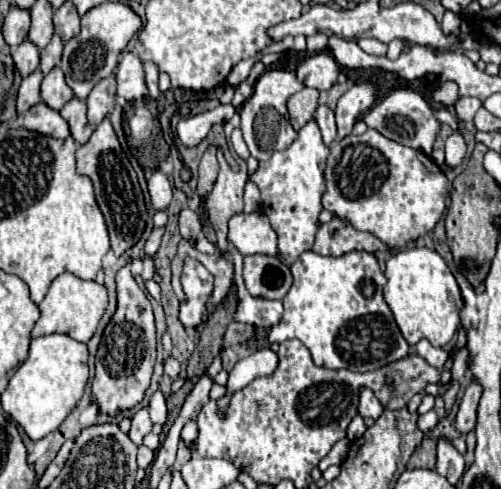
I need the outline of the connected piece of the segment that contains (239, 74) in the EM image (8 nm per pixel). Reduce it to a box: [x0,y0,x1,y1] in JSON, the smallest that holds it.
[227,57,259,87]

